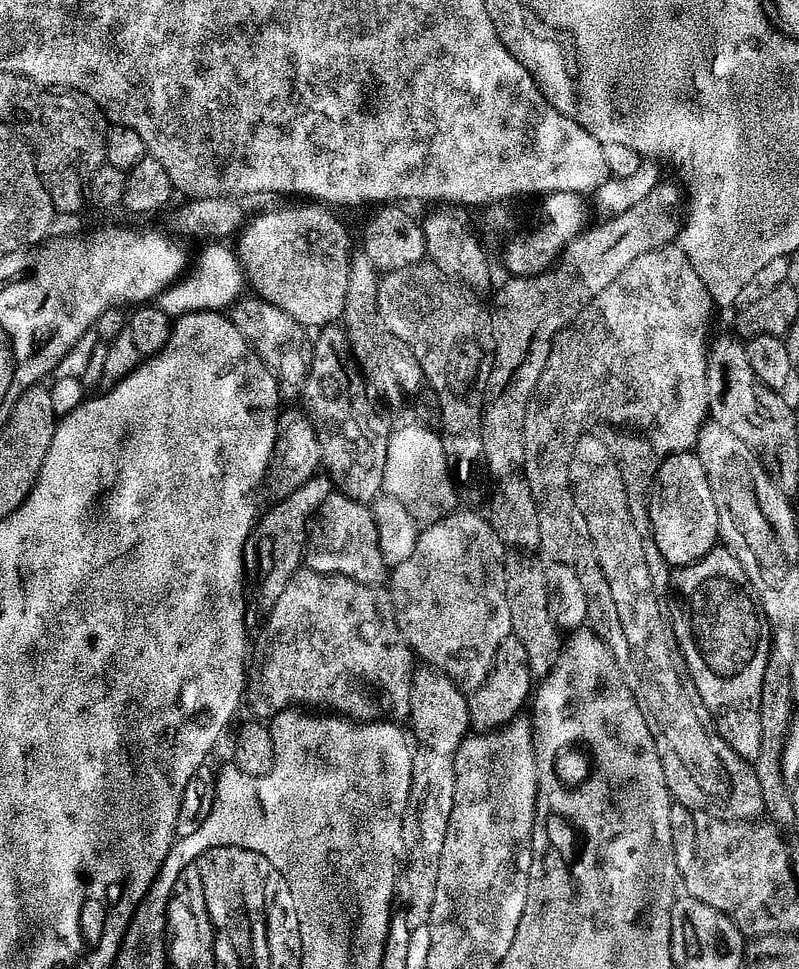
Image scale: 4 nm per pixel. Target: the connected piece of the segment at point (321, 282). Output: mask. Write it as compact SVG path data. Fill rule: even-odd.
M300 202L297 208L280 208L277 212L268 212L265 216L260 216L256 221L249 223L247 227L243 229L242 235L239 237L240 248L238 247L238 259L241 267L243 268L243 274L246 277L247 283L251 286L251 290L261 300L270 303L277 307L278 310L284 311L290 316L290 318L299 322L303 326L309 326L316 320L316 316L328 316L331 312L336 314L343 313L345 309L345 294L347 291L347 272L350 262L350 247L348 248L348 232L344 229L344 224L336 216L331 216L327 207L321 206L316 202Z

